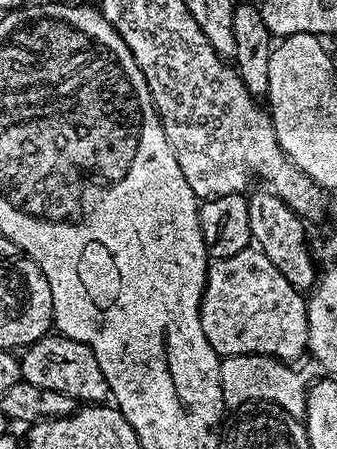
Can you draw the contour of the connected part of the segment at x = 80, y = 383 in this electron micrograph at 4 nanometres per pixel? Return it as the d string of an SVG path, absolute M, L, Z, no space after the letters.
M58 332L48 333L22 351L19 373L22 381L37 384L37 388L53 388L53 392L65 392L79 404L103 404L109 398L105 372L101 372L97 356L93 356L85 343L64 338Z

